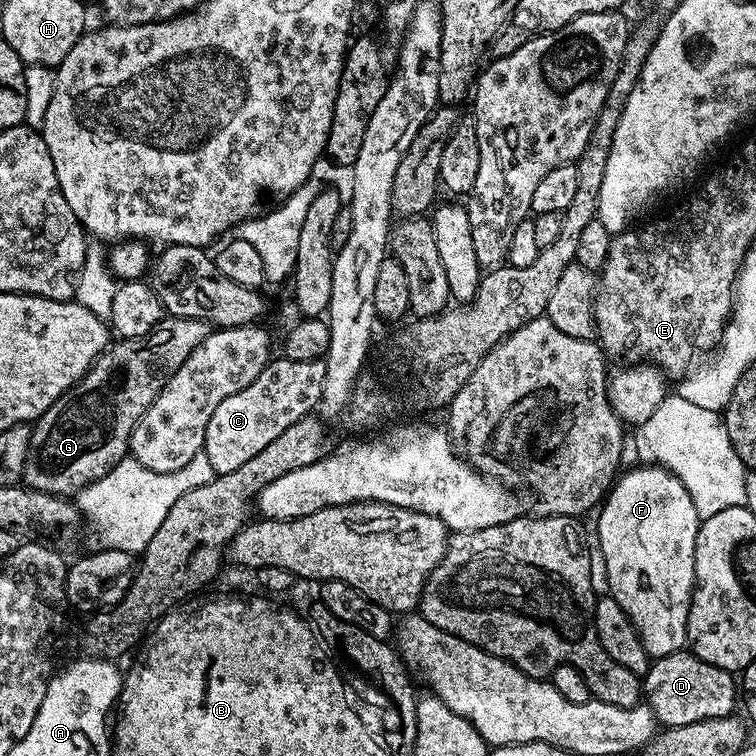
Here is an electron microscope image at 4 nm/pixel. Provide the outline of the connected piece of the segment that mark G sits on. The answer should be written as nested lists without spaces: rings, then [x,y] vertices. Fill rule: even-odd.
[[[165,315],[163,320],[150,330],[150,334],[142,334],[142,338],[120,338],[109,343],[91,366],[88,373],[79,380],[75,388],[67,394],[58,397],[53,404],[35,421],[30,438],[30,450],[26,454],[23,483],[29,488],[45,492],[51,496],[75,497],[86,486],[98,482],[118,462],[129,455],[128,443],[132,437],[134,426],[140,416],[158,398],[162,386],[190,358],[190,354],[213,331],[211,324],[195,320],[194,318],[178,318]]]

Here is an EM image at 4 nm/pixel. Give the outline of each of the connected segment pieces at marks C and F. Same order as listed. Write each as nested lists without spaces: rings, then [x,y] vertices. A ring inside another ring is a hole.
[[[276,358],[268,363],[238,394],[230,394],[223,402],[218,402],[210,422],[206,422],[206,438],[202,455],[210,458],[210,466],[215,475],[230,474],[245,462],[250,462],[254,454],[262,454],[282,430],[290,430],[294,422],[317,411],[322,398],[322,386],[326,378],[323,359],[298,362],[287,358]]]
[[[659,466],[635,467],[617,479],[599,505],[596,540],[600,543],[600,556],[604,559],[607,591],[616,599],[618,606],[626,610],[642,638],[642,646],[646,646],[649,657],[655,658],[681,651],[688,639],[688,615],[696,585],[694,548],[701,519],[698,510],[694,510],[694,502],[690,502],[686,486],[678,482],[673,472]]]

